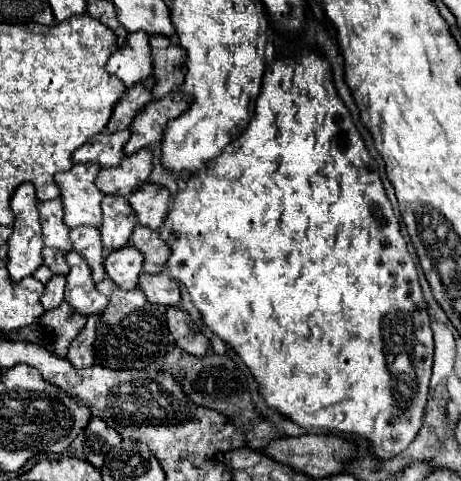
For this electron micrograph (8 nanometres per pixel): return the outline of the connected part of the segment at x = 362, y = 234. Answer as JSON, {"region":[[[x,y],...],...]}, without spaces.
{"region":[[[303,50],[291,56],[275,56],[265,70],[261,94],[255,102],[255,114],[247,124],[247,130],[243,130],[243,134],[239,134],[239,138],[207,166],[207,170],[199,170],[199,174],[183,180],[183,188],[173,198],[173,208],[161,226],[161,238],[171,246],[167,274],[189,290],[205,326],[243,358],[259,382],[267,406],[279,410],[303,428],[325,428],[365,436],[373,456],[379,460],[391,460],[413,442],[429,400],[433,366],[433,332],[429,326],[427,304],[415,262],[411,254],[407,254],[407,242],[399,232],[399,220],[379,178],[379,164],[367,152],[349,110],[339,98],[331,76],[331,64],[321,52]]]}

